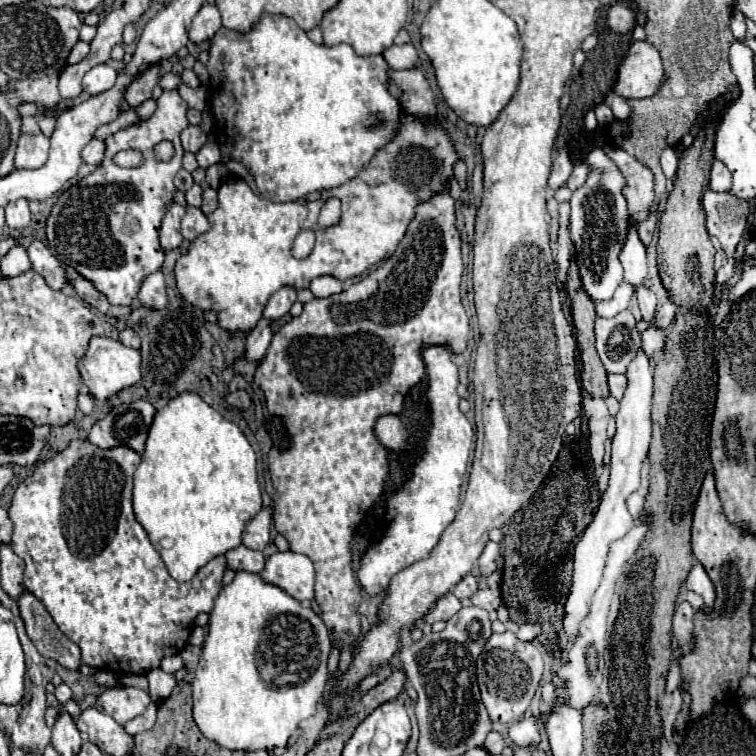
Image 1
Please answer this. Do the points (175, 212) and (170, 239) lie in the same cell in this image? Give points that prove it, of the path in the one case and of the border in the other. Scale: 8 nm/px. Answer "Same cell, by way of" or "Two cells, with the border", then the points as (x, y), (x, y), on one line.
Same cell, by way of (173, 222)

